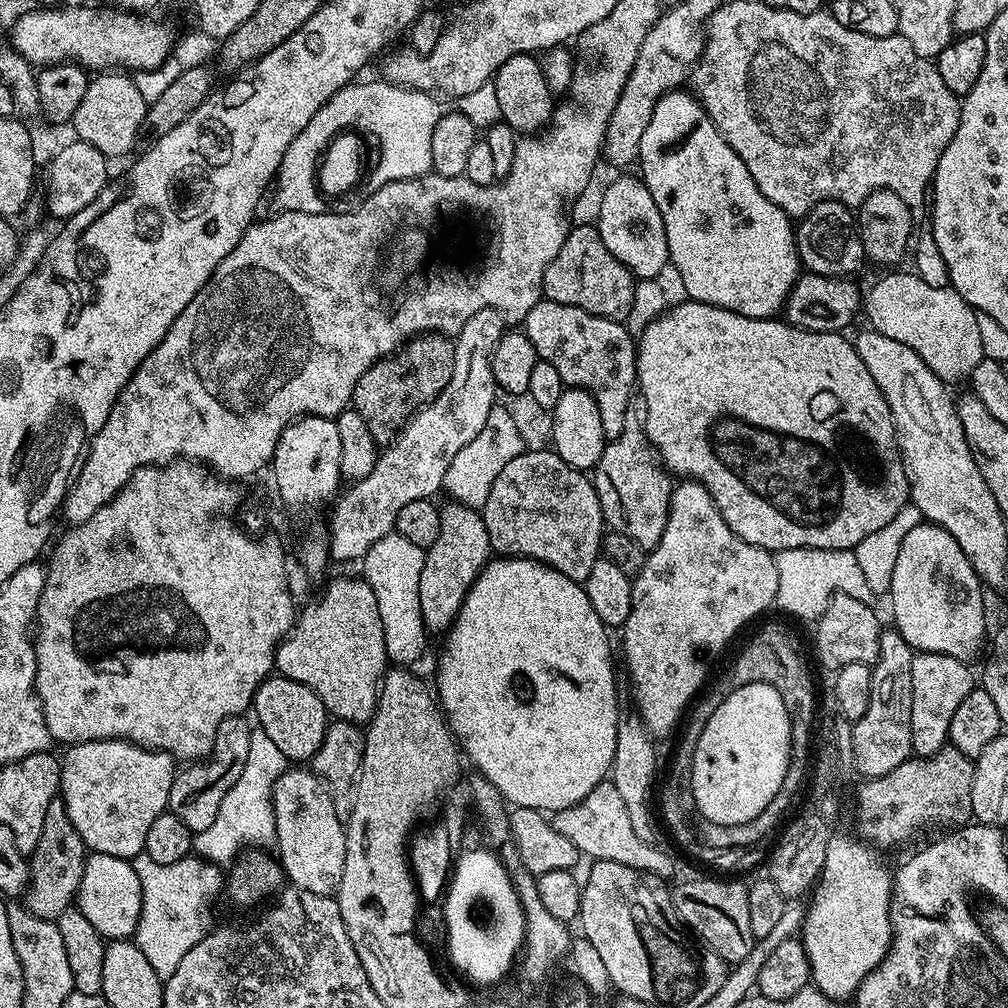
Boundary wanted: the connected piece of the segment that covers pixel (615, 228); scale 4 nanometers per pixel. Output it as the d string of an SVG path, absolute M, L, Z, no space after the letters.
M628 174L617 175L620 176L617 180L610 181L608 189L600 196L600 237L606 242L606 250L626 265L637 281L655 280L670 264L662 214L658 206L654 206L654 198L650 198L650 190L643 179L624 175Z

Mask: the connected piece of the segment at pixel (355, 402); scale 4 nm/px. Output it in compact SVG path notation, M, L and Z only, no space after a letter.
M426 332L397 348L391 356L383 356L358 378L352 391L351 407L362 414L377 445L391 444L400 435L401 428L450 382L450 374L454 374L455 349L455 343L447 335Z

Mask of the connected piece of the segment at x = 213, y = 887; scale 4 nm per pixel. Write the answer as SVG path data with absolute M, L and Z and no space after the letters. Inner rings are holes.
M143 854L132 857L131 861L134 874L138 874L138 882L142 882L142 910L138 918L134 942L142 950L142 954L146 954L150 966L154 966L154 974L158 974L158 978L162 981L169 980L174 970L178 970L178 962L182 962L182 957L193 946L198 946L198 942L206 934L204 912L211 910L212 903L215 902L219 892L221 895L226 876L219 865L201 860L195 854L169 864L154 862L154 858Z

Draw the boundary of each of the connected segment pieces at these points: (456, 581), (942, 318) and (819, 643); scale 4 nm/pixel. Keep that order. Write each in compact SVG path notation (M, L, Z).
M448 502L448 505L443 505L440 508L438 538L434 538L432 545L425 551L424 561L422 562L422 578L418 578L418 604L422 606L422 618L429 633L440 632L439 634L444 634L452 627L470 586L478 578L478 574L492 555L490 534L486 534L486 522L477 509L468 508L464 504L455 502Z
M892 270L889 276L884 276L872 289L867 289L866 295L862 300L862 312L866 317L868 315L867 323L878 334L886 334L886 338L894 338L894 342L902 342L906 346L910 346L910 350L914 350L914 354L918 354L926 362L926 366L930 366L930 370L934 370L934 374L938 374L938 378L944 381L949 386L955 386L959 380L967 381L971 377L974 366L978 366L978 362L985 360L984 351L982 350L982 337L978 330L978 313L975 308L971 308L966 302L966 298L962 298L962 294L958 294L951 286L947 288L939 288L938 286L929 286L927 282L922 282L922 278L917 276L915 271L908 270L908 272L896 272L900 270Z
M834 594L826 606L826 610L815 621L816 656L824 668L839 670L851 664L875 664L880 649L882 623L876 617L877 609L866 602L858 602L858 598L850 598L850 594Z

